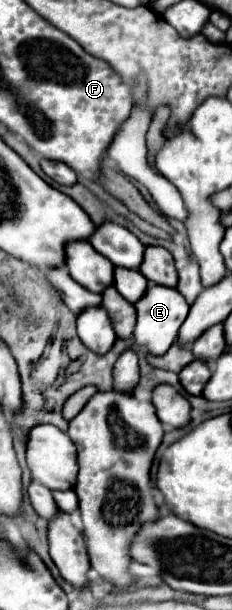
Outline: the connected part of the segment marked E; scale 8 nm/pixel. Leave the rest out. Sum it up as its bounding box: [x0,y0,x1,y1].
[134,284,190,356]

